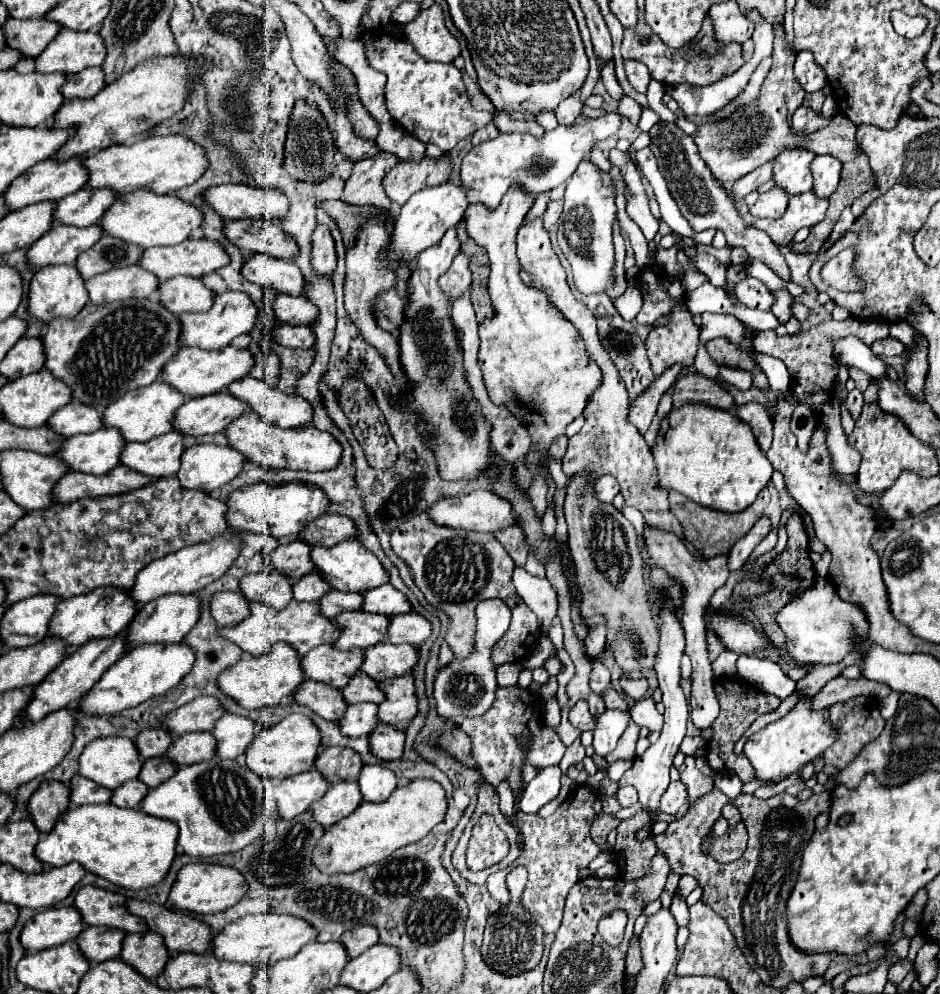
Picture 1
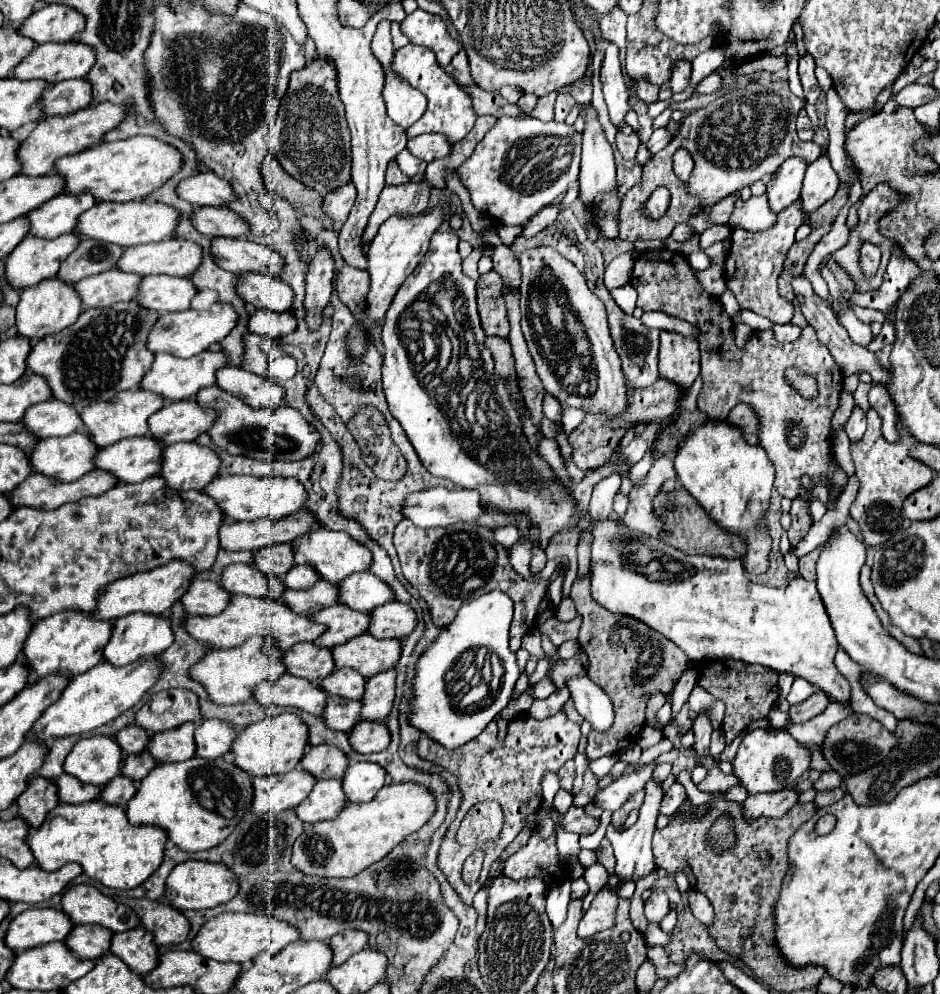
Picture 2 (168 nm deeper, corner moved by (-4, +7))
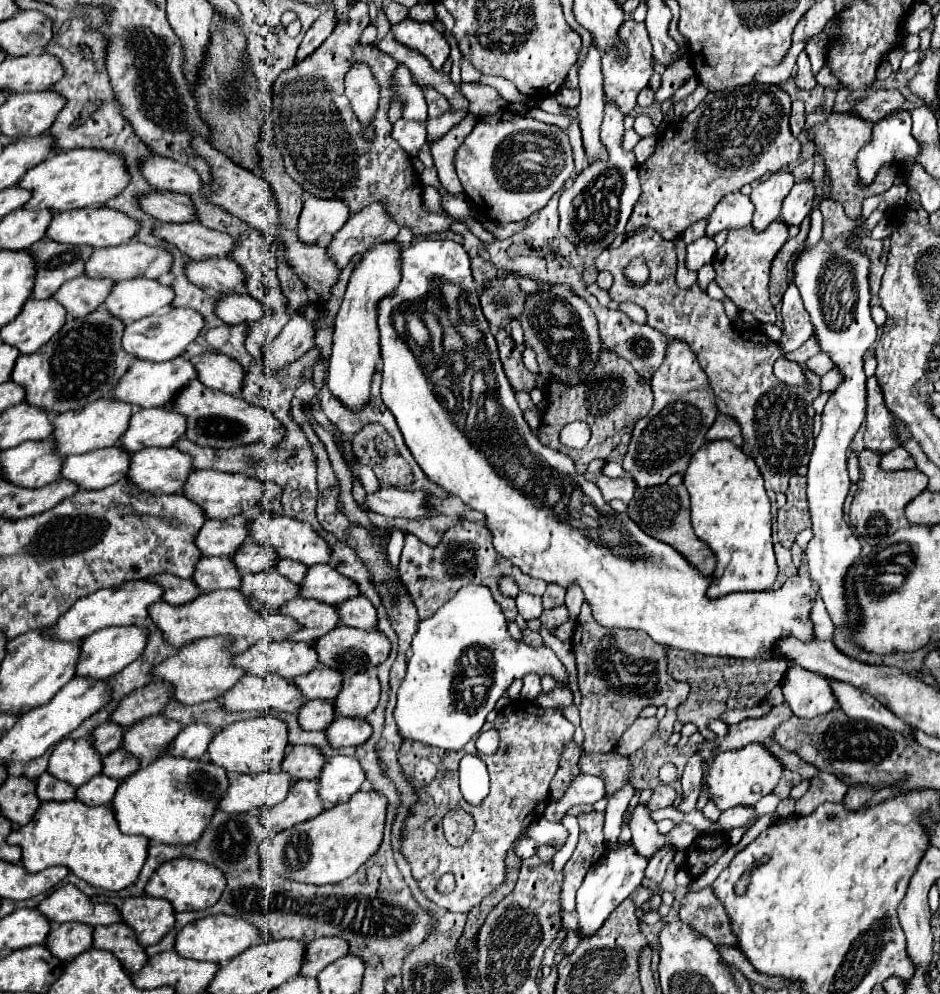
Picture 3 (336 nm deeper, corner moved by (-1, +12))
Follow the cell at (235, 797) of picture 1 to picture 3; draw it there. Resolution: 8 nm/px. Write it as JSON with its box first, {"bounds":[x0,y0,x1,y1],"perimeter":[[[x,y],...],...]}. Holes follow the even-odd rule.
{"bounds":[111,757,227,845],"perimeter":[[[159,757],[119,783],[111,809],[121,833],[143,835],[167,845],[187,845],[201,837],[201,831],[217,809],[217,799],[225,793],[225,783],[227,773],[209,761]]]}

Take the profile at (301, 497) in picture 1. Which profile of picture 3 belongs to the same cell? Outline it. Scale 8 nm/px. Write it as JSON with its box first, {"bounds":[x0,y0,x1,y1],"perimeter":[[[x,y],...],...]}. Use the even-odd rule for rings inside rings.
{"bounds":[183,471,277,521],"perimeter":[[[193,471],[183,485],[183,495],[193,503],[197,503],[203,509],[207,519],[223,521],[247,511],[249,507],[255,507],[265,495],[267,495],[267,501],[275,499],[277,487],[273,487],[271,483],[267,485],[257,483],[257,479],[245,479],[245,475],[225,475],[219,471]]]}

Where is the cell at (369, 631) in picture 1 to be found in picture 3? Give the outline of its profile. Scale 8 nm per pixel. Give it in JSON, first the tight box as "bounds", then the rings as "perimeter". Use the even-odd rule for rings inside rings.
{"bounds":[277,599,339,643],"perimeter":[[[289,599],[289,603],[283,603],[277,613],[293,617],[301,625],[301,629],[289,637],[291,641],[313,643],[339,625],[339,615],[335,607],[317,603],[315,599]]]}

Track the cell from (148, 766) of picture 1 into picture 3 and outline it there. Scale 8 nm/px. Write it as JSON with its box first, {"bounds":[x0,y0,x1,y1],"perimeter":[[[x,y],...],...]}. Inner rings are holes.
{"bounds":[101,747,139,781],"perimeter":[[[123,747],[101,757],[101,763],[103,763],[101,773],[111,779],[119,779],[119,781],[127,779],[129,775],[133,775],[139,769],[139,759],[135,755],[129,755]]]}

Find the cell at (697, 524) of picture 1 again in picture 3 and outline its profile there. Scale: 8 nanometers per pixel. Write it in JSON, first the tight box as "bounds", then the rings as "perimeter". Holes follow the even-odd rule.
{"bounds":[627,485,713,575],"perimeter":[[[657,485],[657,487],[645,487],[645,489],[637,489],[629,507],[627,507],[627,515],[651,537],[671,545],[673,549],[677,549],[701,575],[711,575],[713,573],[713,553],[709,553],[709,549],[693,535],[691,523],[689,523],[689,493],[685,489],[685,485]]]}

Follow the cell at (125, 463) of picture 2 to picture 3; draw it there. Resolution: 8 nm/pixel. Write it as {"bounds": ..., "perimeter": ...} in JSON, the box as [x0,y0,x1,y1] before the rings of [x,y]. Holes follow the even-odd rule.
{"bounds":[61,445,129,491],"perimeter":[[[117,445],[91,451],[89,455],[69,455],[61,465],[61,477],[87,491],[103,489],[125,479],[125,471],[129,471],[129,455]]]}

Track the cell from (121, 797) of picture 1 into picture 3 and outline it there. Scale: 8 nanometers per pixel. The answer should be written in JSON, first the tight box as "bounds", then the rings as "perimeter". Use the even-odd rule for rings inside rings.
{"bounds":[75,773,119,807],"perimeter":[[[99,773],[93,779],[89,779],[85,785],[81,785],[75,793],[75,799],[89,805],[89,807],[97,807],[97,805],[109,805],[113,799],[113,791],[117,791],[119,781]]]}

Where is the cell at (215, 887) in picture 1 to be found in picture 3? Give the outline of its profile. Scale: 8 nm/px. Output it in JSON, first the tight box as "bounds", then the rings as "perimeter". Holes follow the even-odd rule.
{"bounds":[145,857,225,911],"perimeter":[[[187,857],[171,859],[159,865],[159,869],[151,875],[151,879],[145,885],[145,893],[151,897],[167,899],[175,911],[199,911],[211,907],[225,889],[225,875],[209,863],[199,863]]]}

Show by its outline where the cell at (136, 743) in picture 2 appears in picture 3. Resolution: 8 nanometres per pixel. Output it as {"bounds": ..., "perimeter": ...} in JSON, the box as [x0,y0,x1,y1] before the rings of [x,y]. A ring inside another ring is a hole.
{"bounds":[91,721,123,755],"perimeter":[[[111,721],[91,731],[91,743],[99,751],[99,755],[109,755],[111,751],[115,751],[121,745],[121,739],[123,739],[123,729],[119,725],[113,725]]]}

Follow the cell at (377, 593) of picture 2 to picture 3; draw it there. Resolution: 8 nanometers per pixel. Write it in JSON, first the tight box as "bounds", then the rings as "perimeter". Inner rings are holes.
{"bounds":[299,565,357,605],"perimeter":[[[313,565],[307,569],[303,581],[299,583],[299,597],[315,599],[327,605],[341,603],[357,595],[357,585],[351,579],[341,577],[329,565]]]}

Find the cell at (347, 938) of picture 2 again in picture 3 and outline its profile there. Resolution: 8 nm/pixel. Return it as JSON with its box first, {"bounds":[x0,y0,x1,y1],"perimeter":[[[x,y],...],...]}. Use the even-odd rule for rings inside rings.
{"bounds":[301,937,349,977],"perimeter":[[[321,937],[315,939],[305,947],[305,961],[301,965],[303,977],[317,977],[329,963],[333,963],[339,957],[345,957],[349,947],[345,947],[343,939],[333,937]]]}

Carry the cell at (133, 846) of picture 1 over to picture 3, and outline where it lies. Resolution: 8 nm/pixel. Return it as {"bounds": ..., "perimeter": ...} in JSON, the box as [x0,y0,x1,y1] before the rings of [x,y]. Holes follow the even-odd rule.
{"bounds":[7,799,149,891],"perimeter":[[[71,799],[41,803],[35,817],[25,827],[11,831],[7,843],[21,847],[21,865],[29,873],[63,865],[93,887],[121,891],[137,879],[147,859],[149,839],[121,835],[111,807],[87,807],[85,803]]]}

